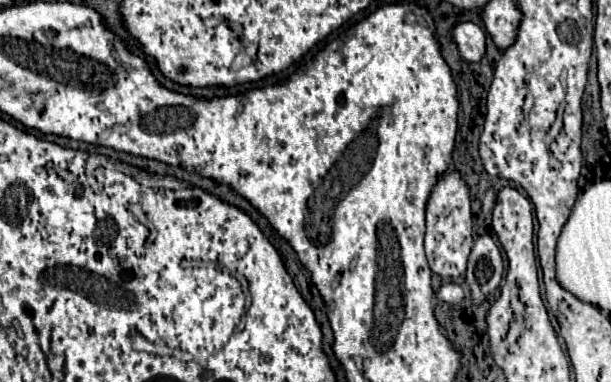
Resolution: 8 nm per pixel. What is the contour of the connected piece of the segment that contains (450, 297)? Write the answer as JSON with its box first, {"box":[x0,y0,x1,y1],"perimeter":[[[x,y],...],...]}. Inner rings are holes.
{"box":[436,283,464,305],"perimeter":[[[454,283],[442,285],[442,289],[438,291],[436,297],[446,301],[446,303],[450,303],[450,305],[454,305],[454,303],[460,303],[464,299],[464,289],[460,285],[454,285]]]}

